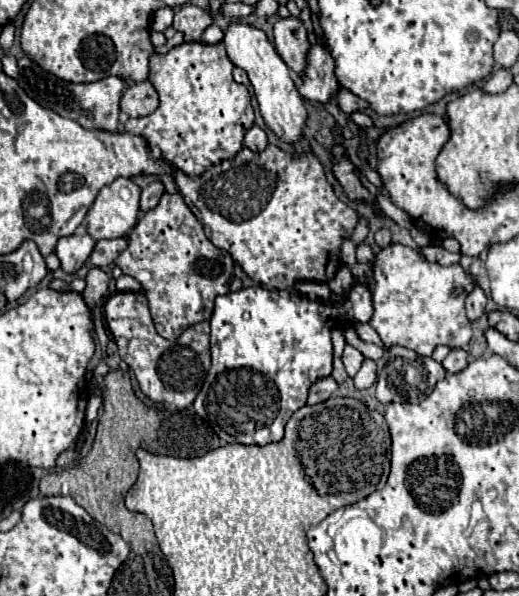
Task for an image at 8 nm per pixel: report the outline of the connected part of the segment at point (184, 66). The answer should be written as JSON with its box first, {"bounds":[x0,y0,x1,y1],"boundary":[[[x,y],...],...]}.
{"bounds":[126,43,254,177],"boundary":[[[182,43],[168,51],[166,55],[152,55],[150,59],[150,81],[160,95],[160,107],[146,115],[126,121],[126,131],[140,135],[148,141],[152,149],[160,149],[162,159],[174,165],[188,177],[200,177],[212,165],[232,159],[242,149],[242,139],[246,131],[254,125],[254,111],[250,105],[250,93],[244,85],[232,79],[232,61],[228,59],[226,47],[222,43]]]}

